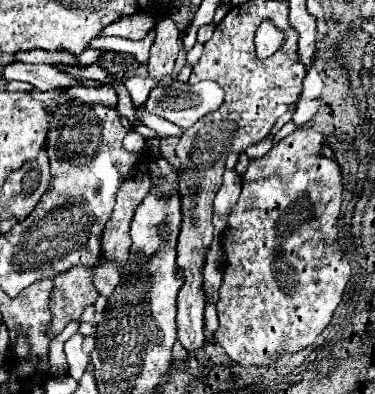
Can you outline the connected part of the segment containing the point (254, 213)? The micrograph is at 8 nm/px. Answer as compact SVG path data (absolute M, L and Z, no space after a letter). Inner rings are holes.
M294 130L292 134L288 134L286 138L282 138L264 158L252 160L246 174L242 176L242 194L238 198L238 204L234 206L234 210L230 212L228 218L228 228L224 230L224 238L222 238L222 248L226 252L226 268L224 268L224 280L222 286L218 290L218 318L220 318L220 326L214 332L216 342L222 344L222 348L226 350L226 354L240 362L242 366L266 366L270 364L276 354L280 352L296 352L298 348L306 348L310 346L316 336L328 326L336 306L342 300L344 288L350 280L350 264L346 260L346 256L342 256L340 248L336 246L336 220L338 220L338 212L340 212L340 202L342 202L342 176L340 176L340 166L332 160L322 156L322 134L316 130Z

